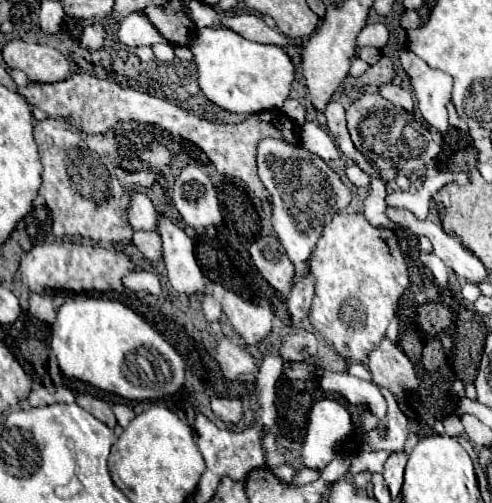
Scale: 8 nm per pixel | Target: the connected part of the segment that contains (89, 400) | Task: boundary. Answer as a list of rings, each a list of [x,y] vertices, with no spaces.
[[[78,396],[76,402],[84,410],[88,410],[92,416],[96,416],[100,422],[104,422],[108,428],[114,428],[116,426],[116,416],[114,416],[112,408],[104,400],[98,400],[94,396]]]

